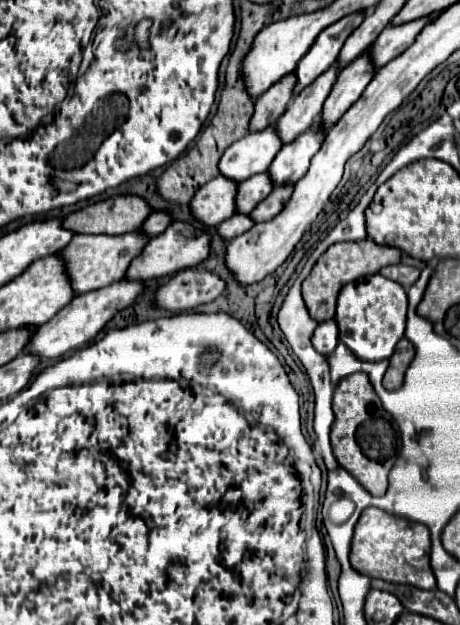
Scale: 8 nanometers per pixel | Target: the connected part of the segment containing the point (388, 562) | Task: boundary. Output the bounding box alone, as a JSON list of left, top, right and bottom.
[350,507,436,589]

